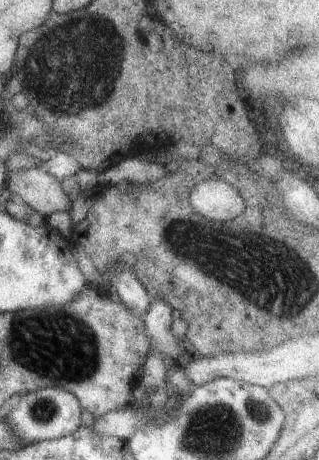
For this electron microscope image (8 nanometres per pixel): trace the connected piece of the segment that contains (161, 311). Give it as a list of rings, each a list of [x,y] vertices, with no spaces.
[[[153,300],[144,314],[143,322],[146,326],[146,336],[150,342],[150,349],[156,348],[158,352],[167,355],[172,367],[179,367],[185,362],[189,355],[183,343],[178,342],[176,334],[172,329],[174,320],[172,318],[173,308],[166,300]]]

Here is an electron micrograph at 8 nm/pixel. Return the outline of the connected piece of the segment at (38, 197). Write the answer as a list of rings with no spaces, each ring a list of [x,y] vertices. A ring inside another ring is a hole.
[[[28,168],[7,174],[5,188],[13,198],[46,218],[54,212],[66,212],[72,208],[72,200],[64,193],[60,181],[44,168]]]

